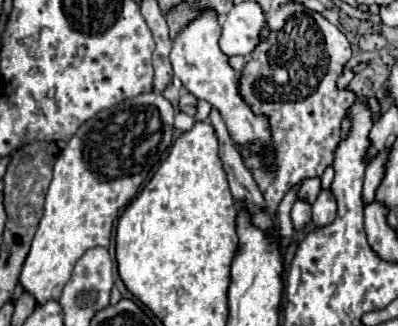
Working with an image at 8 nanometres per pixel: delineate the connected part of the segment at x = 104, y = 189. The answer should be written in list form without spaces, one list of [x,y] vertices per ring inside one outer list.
[[[156,92],[140,94],[108,110],[102,110],[100,114],[96,114],[78,128],[78,132],[72,136],[72,140],[66,144],[66,148],[60,152],[54,164],[54,178],[46,194],[44,216],[38,224],[30,254],[20,272],[20,284],[24,286],[26,292],[34,294],[38,304],[44,304],[50,298],[54,300],[60,298],[66,282],[70,280],[76,260],[86,250],[96,246],[108,248],[114,220],[136,196],[138,188],[148,178],[150,170],[164,158],[172,144],[172,134],[174,134],[174,108],[162,94]]]

